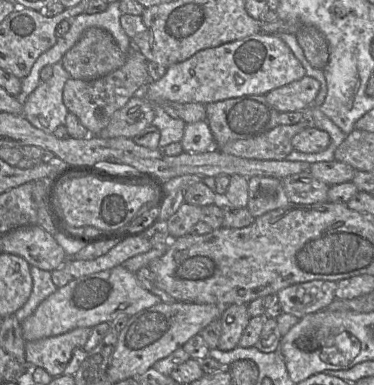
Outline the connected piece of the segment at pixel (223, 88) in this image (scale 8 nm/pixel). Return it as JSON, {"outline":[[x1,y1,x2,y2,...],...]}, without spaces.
{"outline":[[257,33,245,38,222,44,217,47,198,51,185,61,167,67,165,75,157,81,149,81,136,92,124,107,116,111,109,124,98,136,107,138,126,137,133,139,154,119,153,104,162,102,208,103,247,95,266,95,269,91,302,79,306,72,301,63,292,54,287,44,277,36]]}

